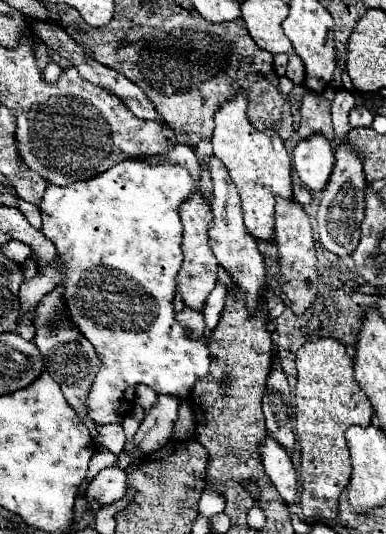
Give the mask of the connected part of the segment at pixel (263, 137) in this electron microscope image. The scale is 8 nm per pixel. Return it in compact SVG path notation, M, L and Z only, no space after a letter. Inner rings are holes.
M240 92L236 100L224 104L216 112L216 128L212 136L214 156L224 162L228 168L230 180L238 188L242 210L244 210L244 224L252 238L272 242L274 240L274 196L290 198L292 196L292 178L290 178L290 156L282 144L282 140L272 132L258 132L248 124L246 118L246 94Z

